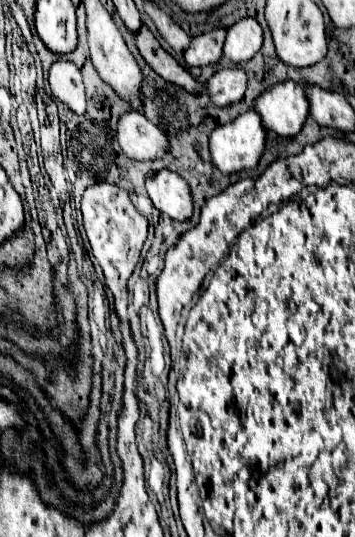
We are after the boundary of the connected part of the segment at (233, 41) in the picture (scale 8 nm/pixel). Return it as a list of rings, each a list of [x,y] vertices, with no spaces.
[[[246,17],[228,29],[224,57],[236,65],[246,63],[258,53],[260,47],[262,47],[262,29],[256,23],[256,19]]]

